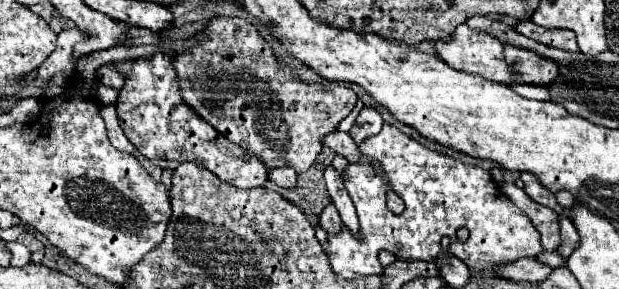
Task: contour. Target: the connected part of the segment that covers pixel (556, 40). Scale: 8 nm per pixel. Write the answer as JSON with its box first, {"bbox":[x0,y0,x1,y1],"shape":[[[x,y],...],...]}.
{"bbox":[517,20,579,52],"shape":[[[525,20],[525,22],[519,22],[517,32],[521,32],[523,36],[527,36],[535,42],[541,42],[545,46],[553,46],[553,48],[567,50],[567,52],[579,52],[573,30],[549,30],[549,28],[541,28],[541,26],[533,24],[531,20]]]}

